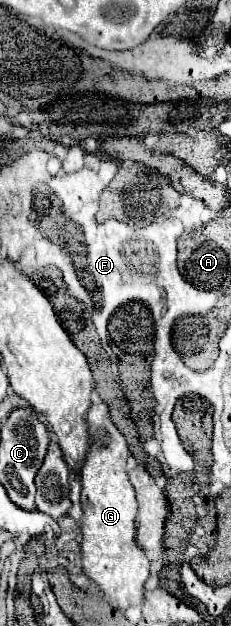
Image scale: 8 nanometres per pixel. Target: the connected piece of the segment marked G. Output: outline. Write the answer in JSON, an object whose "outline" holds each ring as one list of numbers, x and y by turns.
{"outline":[[102,402,88,410,88,440,90,448,80,470,82,482,82,570,98,584,106,598,114,600,118,608,138,606,144,596,144,582,148,578,148,558,136,546,136,498,134,488,126,474,128,444,120,430,114,426,108,414,108,406]]}

